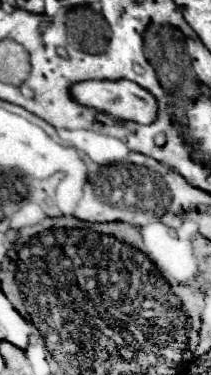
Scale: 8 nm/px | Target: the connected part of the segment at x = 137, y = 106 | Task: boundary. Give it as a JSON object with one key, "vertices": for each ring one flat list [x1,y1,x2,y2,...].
{"vertices":[[117,79,117,81,81,81,71,87,71,95,75,101,79,101,85,107,95,107,97,111,109,113,123,121,135,121,135,123,153,123,157,119,157,99,143,91,137,83,131,83,129,79]]}

